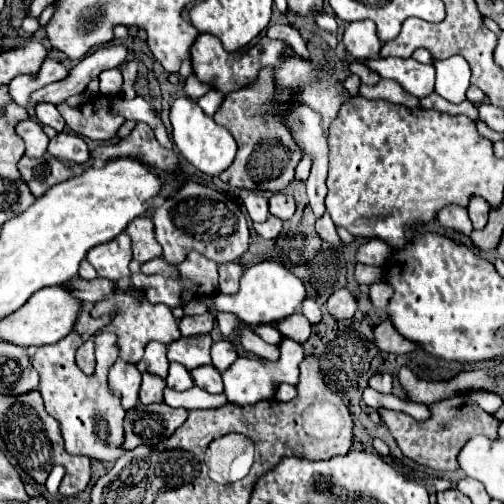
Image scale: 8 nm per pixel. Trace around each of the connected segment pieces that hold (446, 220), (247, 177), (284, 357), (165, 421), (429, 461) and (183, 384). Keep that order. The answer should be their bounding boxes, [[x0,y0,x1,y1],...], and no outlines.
[[438,206,472,236],[214,68,302,192],[222,338,304,406],[124,404,188,450],[380,394,500,470],[166,362,194,392]]

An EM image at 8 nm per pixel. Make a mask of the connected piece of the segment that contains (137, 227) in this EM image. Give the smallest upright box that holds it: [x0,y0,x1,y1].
[126,216,162,264]

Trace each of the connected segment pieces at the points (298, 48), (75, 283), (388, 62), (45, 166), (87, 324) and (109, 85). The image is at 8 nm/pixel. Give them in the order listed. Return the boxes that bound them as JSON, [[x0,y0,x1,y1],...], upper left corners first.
[[266,24,311,59],[68,278,116,302],[364,58,436,98],[18,156,72,198],[76,308,111,340],[99,68,123,96]]

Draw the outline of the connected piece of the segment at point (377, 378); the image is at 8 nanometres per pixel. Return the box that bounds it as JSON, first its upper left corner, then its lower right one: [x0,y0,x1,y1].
[370,374,392,394]

